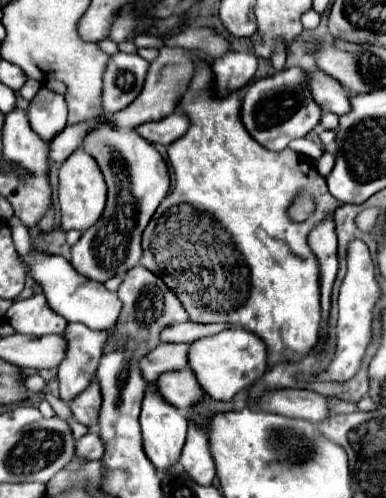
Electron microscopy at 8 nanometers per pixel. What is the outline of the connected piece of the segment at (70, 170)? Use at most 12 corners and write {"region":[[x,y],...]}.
{"region":[[82,148],[60,166],[64,230],[88,230],[104,210],[106,186]]}

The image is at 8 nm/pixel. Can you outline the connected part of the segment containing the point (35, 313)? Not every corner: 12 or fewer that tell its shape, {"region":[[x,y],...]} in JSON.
{"region":[[44,294],[14,300],[8,324],[20,334],[64,334],[66,320]]}

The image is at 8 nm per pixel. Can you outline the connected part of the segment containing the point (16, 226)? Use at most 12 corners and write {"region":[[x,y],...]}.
{"region":[[14,216],[10,222],[12,238],[20,256],[32,250],[30,234]]}

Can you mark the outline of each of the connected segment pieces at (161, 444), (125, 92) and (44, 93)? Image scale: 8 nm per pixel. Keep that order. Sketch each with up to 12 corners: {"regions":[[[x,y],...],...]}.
{"regions":[[[146,388],[140,426],[144,452],[158,470],[176,464],[188,422]],[[114,54],[104,74],[104,110],[114,114],[142,92],[148,62]],[[42,86],[28,108],[30,128],[50,142],[66,128],[64,98]]]}

